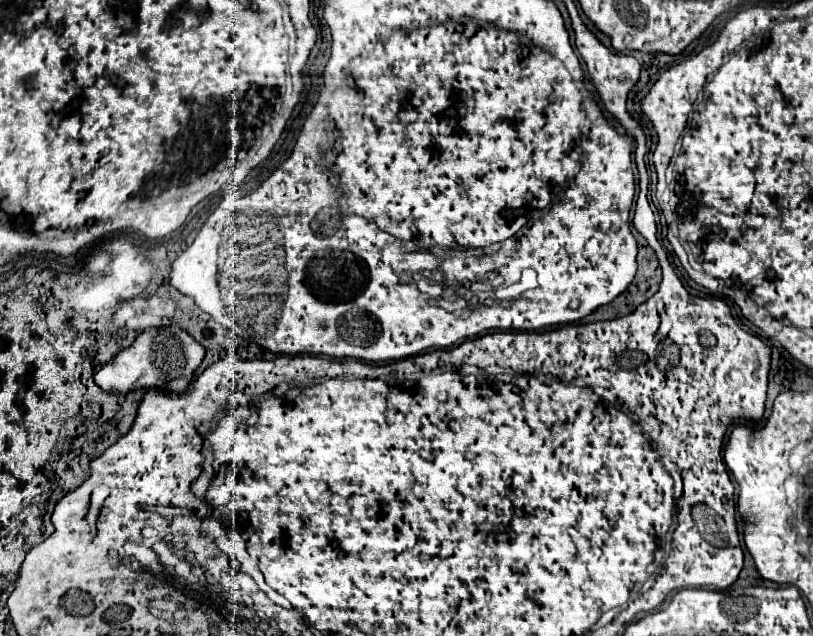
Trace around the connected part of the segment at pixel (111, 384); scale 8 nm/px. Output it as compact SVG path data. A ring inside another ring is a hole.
M150 327L142 331L136 341L116 353L106 365L94 373L94 381L108 393L128 393L134 389L164 389L170 393L182 393L188 389L194 371L204 359L204 347L184 329Z

